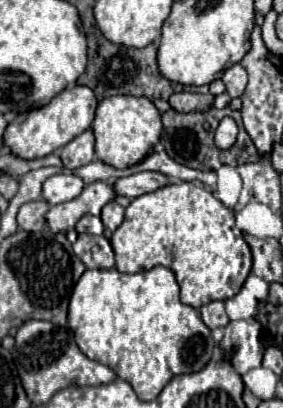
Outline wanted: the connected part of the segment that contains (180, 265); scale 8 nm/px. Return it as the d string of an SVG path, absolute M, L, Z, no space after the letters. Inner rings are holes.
M194 182L168 184L154 192L142 194L130 202L130 206L126 208L124 222L112 234L110 242L116 254L116 270L124 274L138 274L154 266L166 266L178 278L182 304L188 304L196 310L214 300L234 298L252 268L250 248L234 222L234 210L226 208L220 200L216 200L210 188L198 186Z

